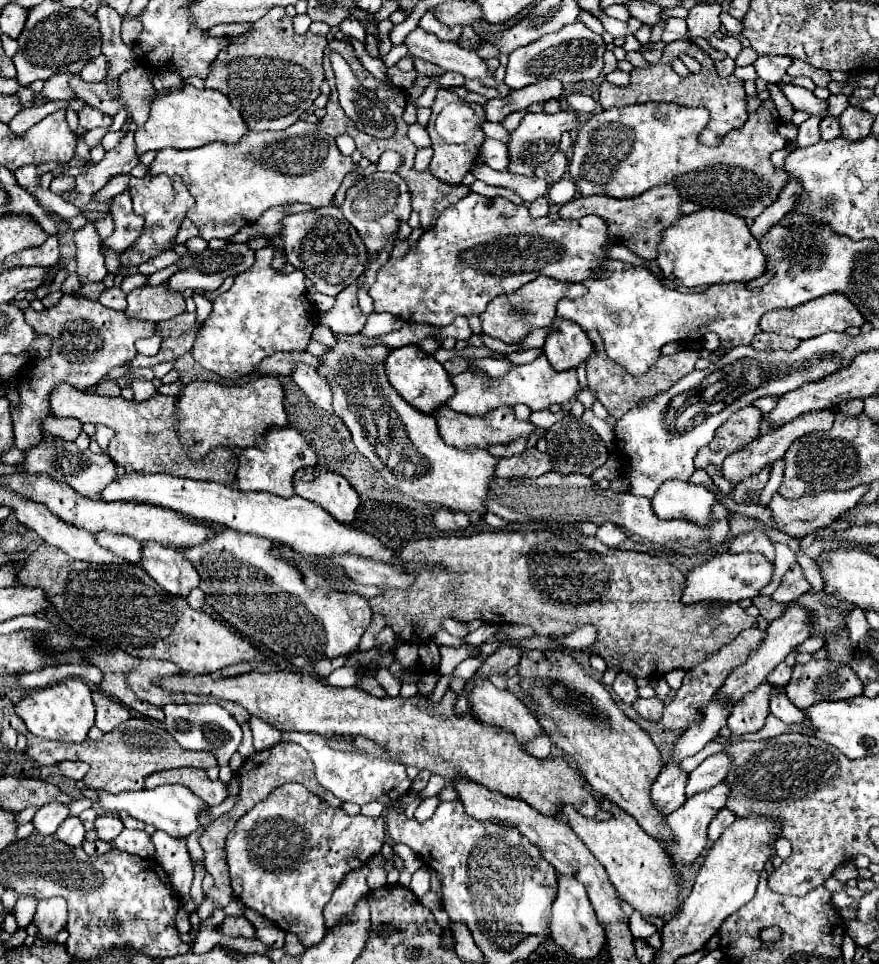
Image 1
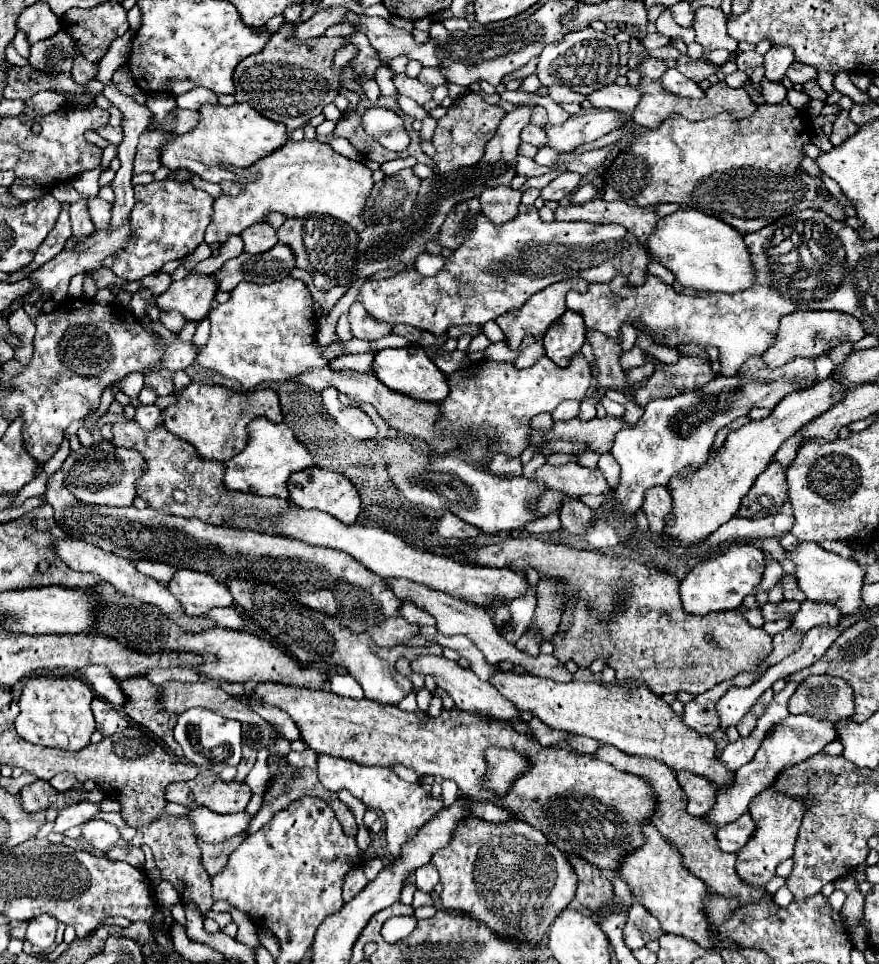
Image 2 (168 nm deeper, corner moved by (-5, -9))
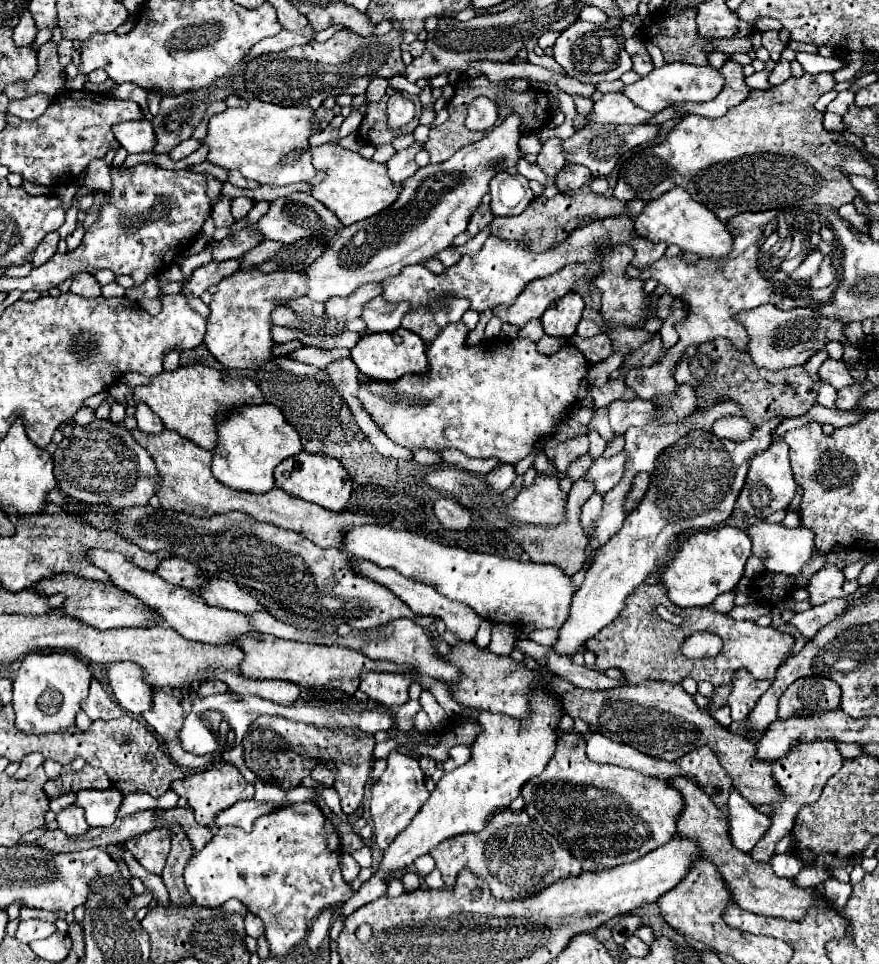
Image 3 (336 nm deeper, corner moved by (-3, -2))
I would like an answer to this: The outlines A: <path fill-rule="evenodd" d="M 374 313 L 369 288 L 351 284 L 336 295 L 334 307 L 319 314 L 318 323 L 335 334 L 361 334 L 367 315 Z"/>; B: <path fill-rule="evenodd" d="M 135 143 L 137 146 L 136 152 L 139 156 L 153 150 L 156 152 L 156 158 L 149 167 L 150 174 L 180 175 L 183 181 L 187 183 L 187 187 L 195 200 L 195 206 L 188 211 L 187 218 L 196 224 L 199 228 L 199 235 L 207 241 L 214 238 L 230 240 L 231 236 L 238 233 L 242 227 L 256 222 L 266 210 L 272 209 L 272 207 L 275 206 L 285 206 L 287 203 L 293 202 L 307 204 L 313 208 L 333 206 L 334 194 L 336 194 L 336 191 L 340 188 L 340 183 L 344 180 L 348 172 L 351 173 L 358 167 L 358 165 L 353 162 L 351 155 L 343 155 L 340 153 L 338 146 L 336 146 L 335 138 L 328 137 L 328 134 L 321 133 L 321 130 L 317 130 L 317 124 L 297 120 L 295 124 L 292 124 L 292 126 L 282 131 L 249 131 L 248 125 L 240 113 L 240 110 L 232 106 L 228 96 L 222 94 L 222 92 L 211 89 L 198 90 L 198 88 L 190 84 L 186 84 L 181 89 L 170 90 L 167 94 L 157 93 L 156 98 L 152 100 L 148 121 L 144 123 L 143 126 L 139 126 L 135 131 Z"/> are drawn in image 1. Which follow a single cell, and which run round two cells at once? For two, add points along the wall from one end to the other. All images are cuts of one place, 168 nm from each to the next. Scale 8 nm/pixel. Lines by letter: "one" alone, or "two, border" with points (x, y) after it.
A: two, border (358, 284), (356, 287), (356, 300), (358, 306), (366, 315)
B: two, border (249, 132), (234, 144), (211, 141), (198, 147), (183, 149), (168, 147), (155, 151)

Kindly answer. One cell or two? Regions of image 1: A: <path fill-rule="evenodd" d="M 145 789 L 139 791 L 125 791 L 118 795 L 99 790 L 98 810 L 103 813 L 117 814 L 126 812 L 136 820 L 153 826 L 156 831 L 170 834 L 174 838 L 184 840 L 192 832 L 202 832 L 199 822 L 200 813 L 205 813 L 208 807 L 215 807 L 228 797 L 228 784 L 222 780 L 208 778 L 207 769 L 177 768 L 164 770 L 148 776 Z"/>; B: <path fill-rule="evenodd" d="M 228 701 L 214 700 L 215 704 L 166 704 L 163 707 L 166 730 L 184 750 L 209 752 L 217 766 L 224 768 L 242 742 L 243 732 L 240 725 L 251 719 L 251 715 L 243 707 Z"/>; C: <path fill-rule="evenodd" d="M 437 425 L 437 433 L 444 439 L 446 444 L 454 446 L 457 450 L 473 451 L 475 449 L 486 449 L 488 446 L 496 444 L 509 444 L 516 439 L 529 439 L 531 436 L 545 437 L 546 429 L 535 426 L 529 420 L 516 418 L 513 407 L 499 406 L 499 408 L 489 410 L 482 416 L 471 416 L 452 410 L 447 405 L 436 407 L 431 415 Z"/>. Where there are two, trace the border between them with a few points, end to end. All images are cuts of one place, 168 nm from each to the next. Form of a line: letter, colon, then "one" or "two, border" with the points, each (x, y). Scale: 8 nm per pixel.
A: two, border (145, 789), (165, 784), (182, 783), (208, 806)
B: two, border (215, 704), (221, 705), (239, 725)
C: one

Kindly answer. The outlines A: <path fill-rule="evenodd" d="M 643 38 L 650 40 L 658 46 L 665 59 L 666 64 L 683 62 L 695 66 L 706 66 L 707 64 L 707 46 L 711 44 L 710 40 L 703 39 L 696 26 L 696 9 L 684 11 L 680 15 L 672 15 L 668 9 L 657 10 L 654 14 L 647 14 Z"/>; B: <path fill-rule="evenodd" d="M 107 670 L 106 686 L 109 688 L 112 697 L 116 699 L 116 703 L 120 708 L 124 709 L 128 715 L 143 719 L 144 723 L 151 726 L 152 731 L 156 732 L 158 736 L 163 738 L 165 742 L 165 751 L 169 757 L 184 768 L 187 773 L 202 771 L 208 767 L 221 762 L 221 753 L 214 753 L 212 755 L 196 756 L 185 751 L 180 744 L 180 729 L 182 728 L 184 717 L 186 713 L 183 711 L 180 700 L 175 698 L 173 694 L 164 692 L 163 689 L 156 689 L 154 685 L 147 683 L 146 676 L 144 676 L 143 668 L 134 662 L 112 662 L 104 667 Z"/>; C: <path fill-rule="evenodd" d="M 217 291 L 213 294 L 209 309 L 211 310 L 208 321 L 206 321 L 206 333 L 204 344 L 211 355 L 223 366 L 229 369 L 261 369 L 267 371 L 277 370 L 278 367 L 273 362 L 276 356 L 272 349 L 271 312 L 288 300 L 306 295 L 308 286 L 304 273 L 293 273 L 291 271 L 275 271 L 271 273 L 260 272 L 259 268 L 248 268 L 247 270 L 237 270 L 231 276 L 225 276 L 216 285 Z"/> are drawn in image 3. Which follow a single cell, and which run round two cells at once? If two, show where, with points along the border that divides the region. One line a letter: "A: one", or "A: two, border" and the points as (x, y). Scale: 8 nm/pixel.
A: one
B: two, border (156, 689), (151, 697), (150, 708), (141, 717)
C: one

